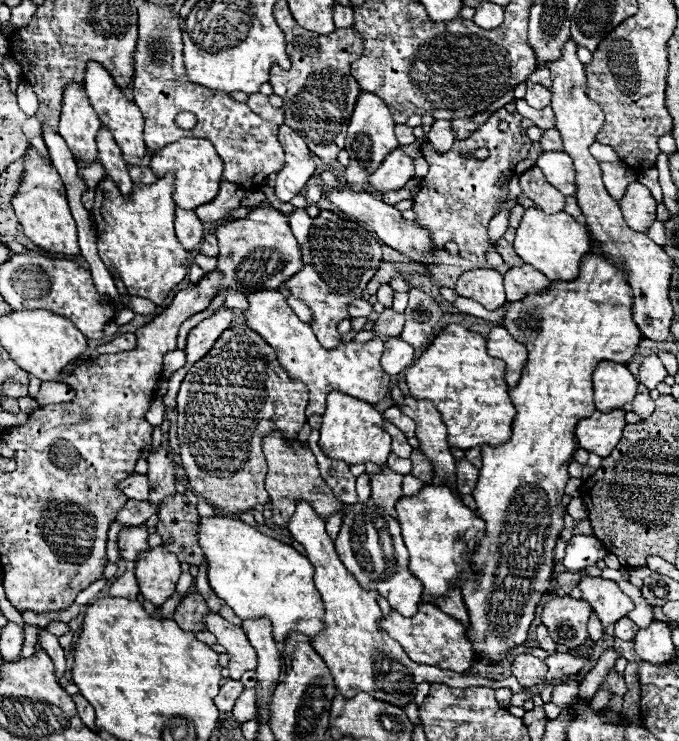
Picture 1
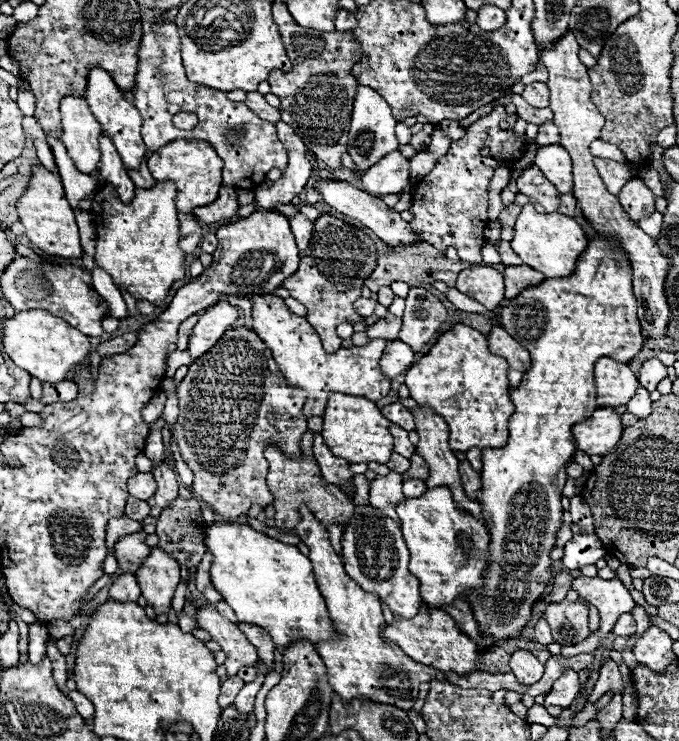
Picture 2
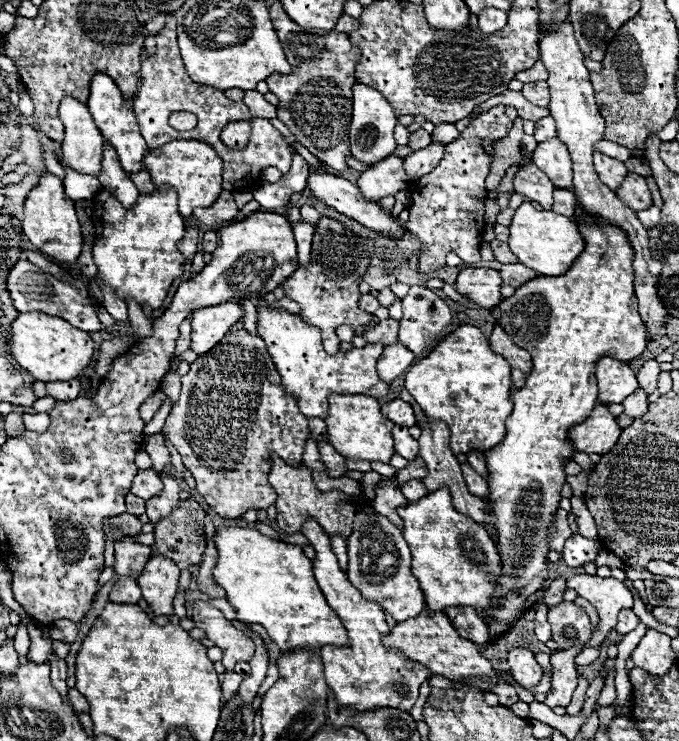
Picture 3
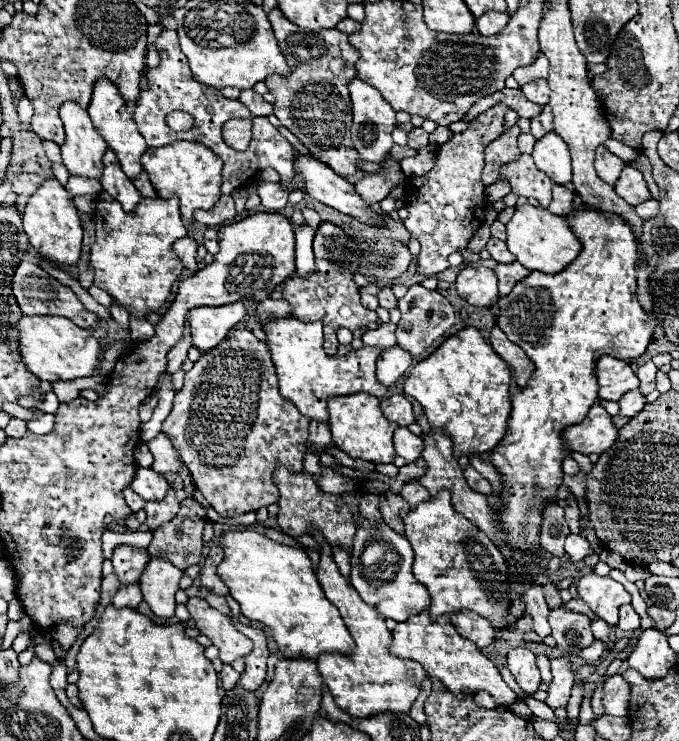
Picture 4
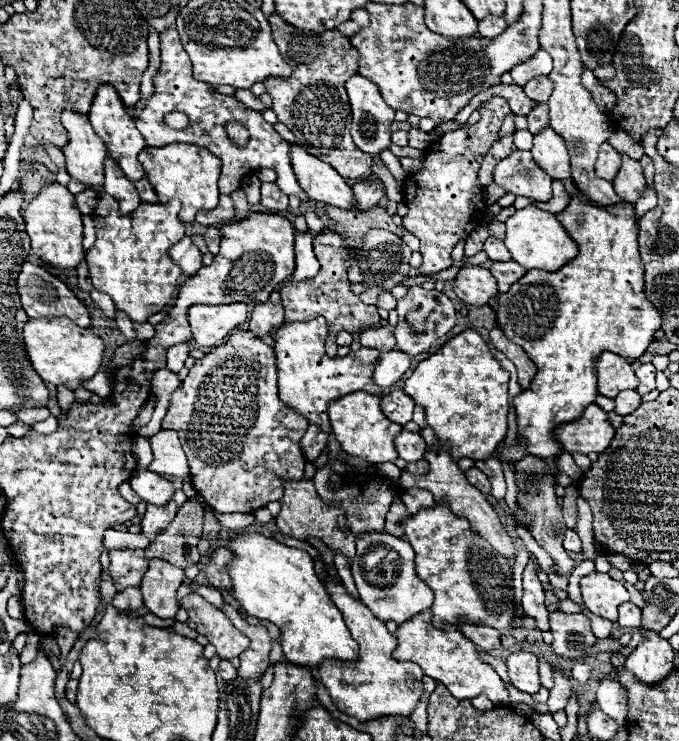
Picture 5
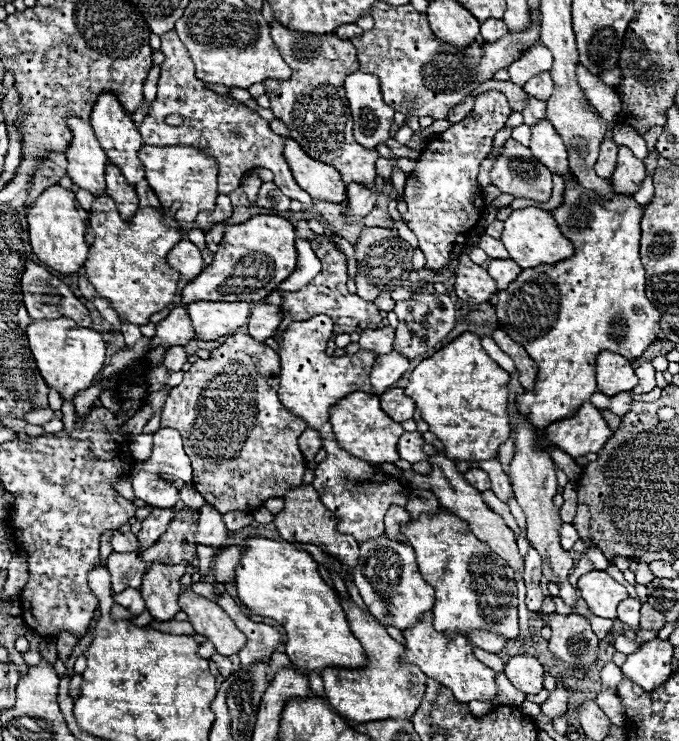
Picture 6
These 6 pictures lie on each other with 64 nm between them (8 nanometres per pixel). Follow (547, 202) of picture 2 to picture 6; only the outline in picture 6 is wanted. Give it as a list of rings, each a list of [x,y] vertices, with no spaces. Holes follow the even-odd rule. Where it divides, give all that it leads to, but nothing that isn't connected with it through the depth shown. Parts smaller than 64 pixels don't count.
[[[514,138],[506,140],[502,154],[496,158],[490,170],[490,176],[492,176],[492,184],[498,186],[502,194],[510,194],[514,198],[528,198],[544,204],[552,194],[552,172],[542,162],[538,162],[526,146],[522,146]]]

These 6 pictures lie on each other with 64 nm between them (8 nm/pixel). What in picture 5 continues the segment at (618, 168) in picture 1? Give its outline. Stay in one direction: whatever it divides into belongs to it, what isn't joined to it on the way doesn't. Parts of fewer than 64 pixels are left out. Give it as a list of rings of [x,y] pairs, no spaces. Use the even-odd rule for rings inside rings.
[[[604,142],[600,146],[596,174],[600,174],[600,178],[604,178],[604,180],[612,180],[616,176],[618,168],[620,168],[620,154],[608,142]]]

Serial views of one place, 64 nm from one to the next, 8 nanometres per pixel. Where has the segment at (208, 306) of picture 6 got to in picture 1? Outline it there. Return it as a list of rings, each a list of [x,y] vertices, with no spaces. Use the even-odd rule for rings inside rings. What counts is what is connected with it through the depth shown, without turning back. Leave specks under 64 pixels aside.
[[[222,306],[210,318],[204,318],[188,334],[188,342],[186,342],[188,362],[186,362],[186,368],[194,366],[204,354],[208,354],[208,350],[214,346],[214,342],[220,338],[220,334],[232,326],[232,320],[234,320],[234,312],[226,306]]]

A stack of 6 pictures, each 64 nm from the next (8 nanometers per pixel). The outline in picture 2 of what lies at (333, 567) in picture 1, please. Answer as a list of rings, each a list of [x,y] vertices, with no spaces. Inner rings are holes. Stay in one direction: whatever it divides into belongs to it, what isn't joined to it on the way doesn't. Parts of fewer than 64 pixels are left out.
[[[306,506],[300,508],[300,516],[302,516],[302,520],[294,532],[310,548],[310,560],[314,564],[316,584],[326,600],[332,622],[336,622],[336,632],[340,634],[340,638],[336,642],[316,644],[316,650],[328,668],[330,686],[344,702],[352,702],[356,698],[366,698],[370,702],[380,702],[380,704],[390,704],[390,706],[396,706],[402,710],[410,710],[418,698],[418,686],[422,682],[430,682],[434,678],[448,680],[462,688],[486,688],[490,692],[516,690],[516,692],[524,694],[528,690],[526,686],[520,686],[516,682],[516,678],[512,678],[512,674],[476,672],[476,674],[456,676],[456,674],[440,674],[438,670],[412,662],[398,646],[392,646],[392,642],[384,640],[386,622],[382,616],[380,598],[376,598],[374,594],[366,594],[360,586],[356,586],[356,582],[352,582],[348,578],[338,554],[330,546],[328,530],[314,518],[314,514]]]

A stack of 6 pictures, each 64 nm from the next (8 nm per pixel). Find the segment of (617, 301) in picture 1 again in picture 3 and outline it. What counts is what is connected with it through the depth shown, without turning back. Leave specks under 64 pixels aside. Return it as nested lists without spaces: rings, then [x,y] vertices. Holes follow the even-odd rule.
[[[588,216],[588,222],[578,222],[578,230],[586,242],[584,252],[574,260],[570,270],[562,276],[536,276],[522,286],[516,288],[514,296],[504,298],[500,308],[498,324],[510,338],[524,350],[530,352],[534,368],[526,376],[524,388],[512,394],[514,410],[506,420],[506,438],[486,452],[486,466],[490,472],[488,484],[490,494],[488,502],[496,516],[496,532],[498,532],[498,550],[504,562],[504,570],[500,578],[500,610],[496,610],[496,618],[484,618],[488,624],[492,622],[510,622],[522,618],[524,602],[542,588],[542,582],[548,578],[548,544],[546,544],[546,528],[552,522],[552,514],[558,510],[560,490],[566,482],[564,464],[572,458],[574,448],[566,436],[570,426],[576,426],[588,418],[592,408],[598,404],[598,388],[594,378],[594,364],[602,356],[612,356],[616,360],[630,362],[646,350],[648,344],[648,328],[638,314],[638,302],[634,296],[634,248],[628,242],[628,236],[622,228],[598,222],[598,218]]]

